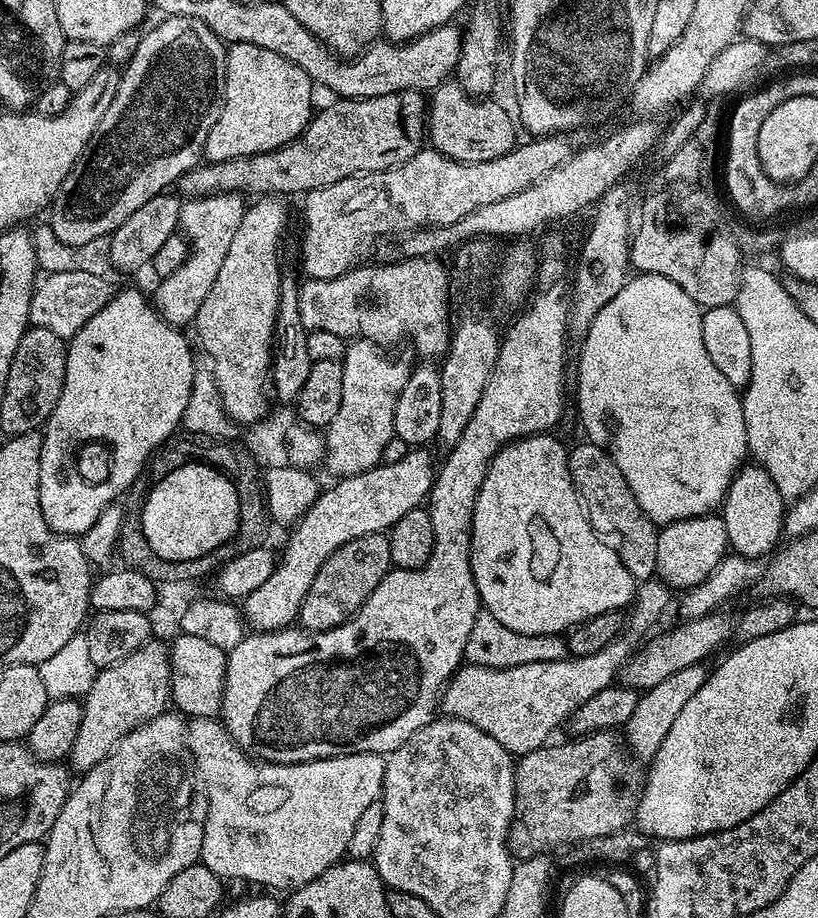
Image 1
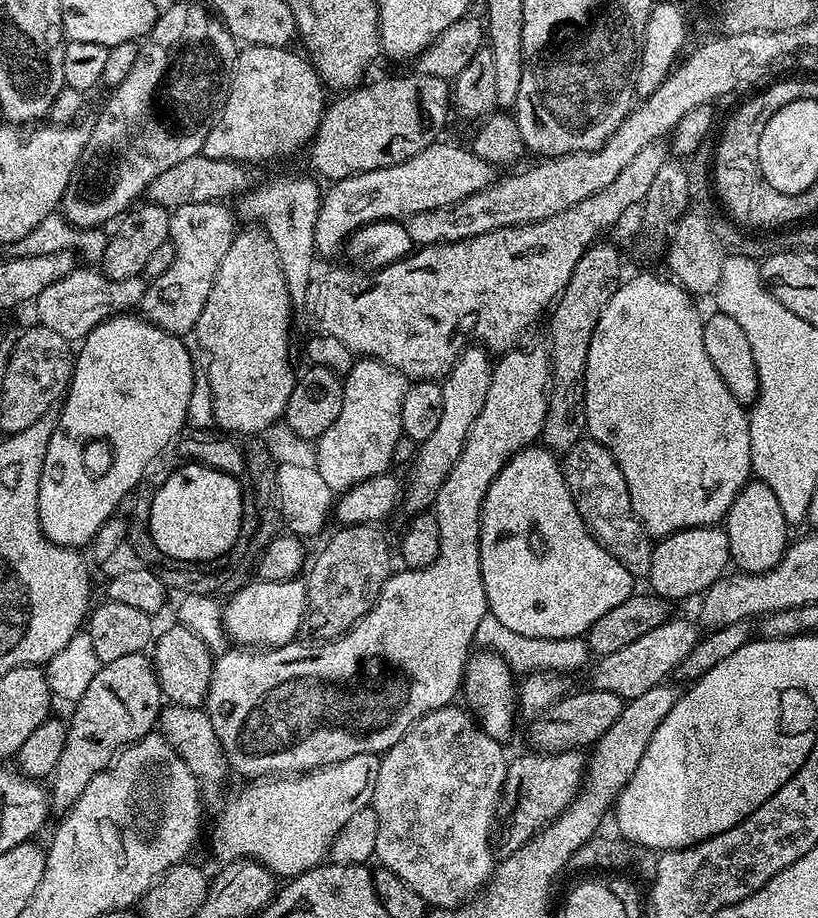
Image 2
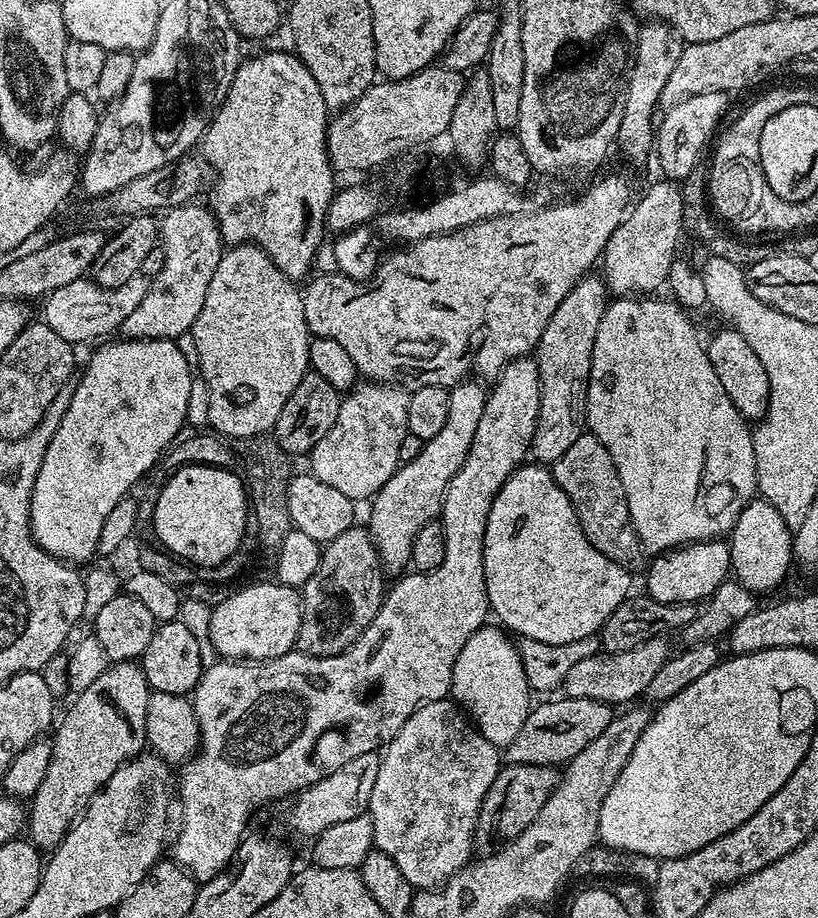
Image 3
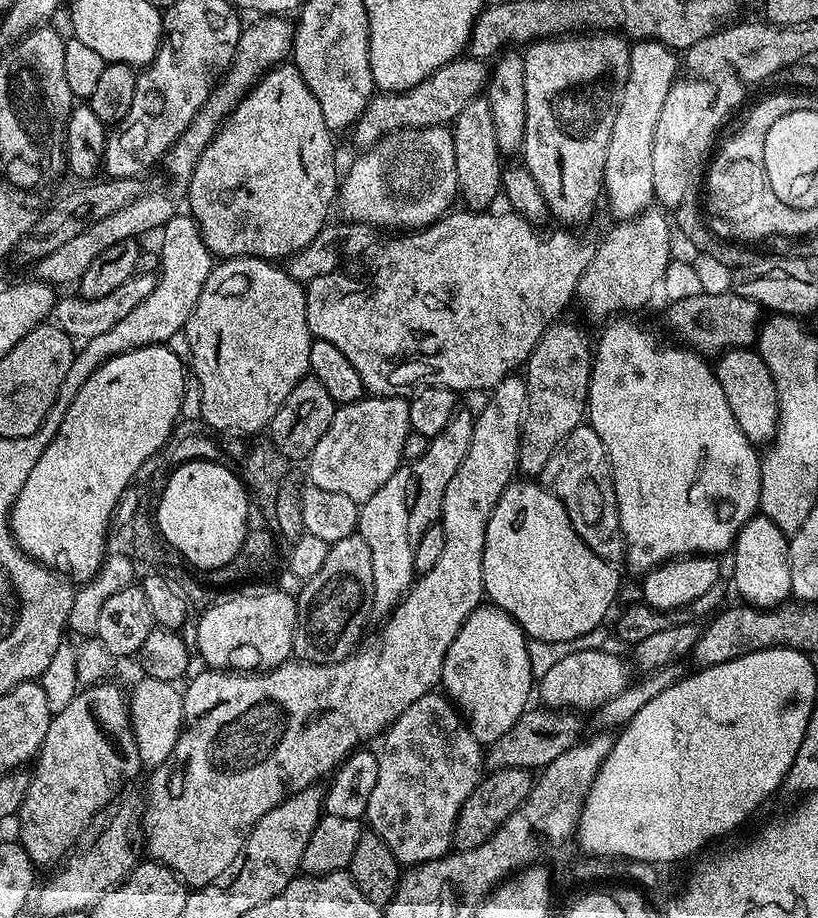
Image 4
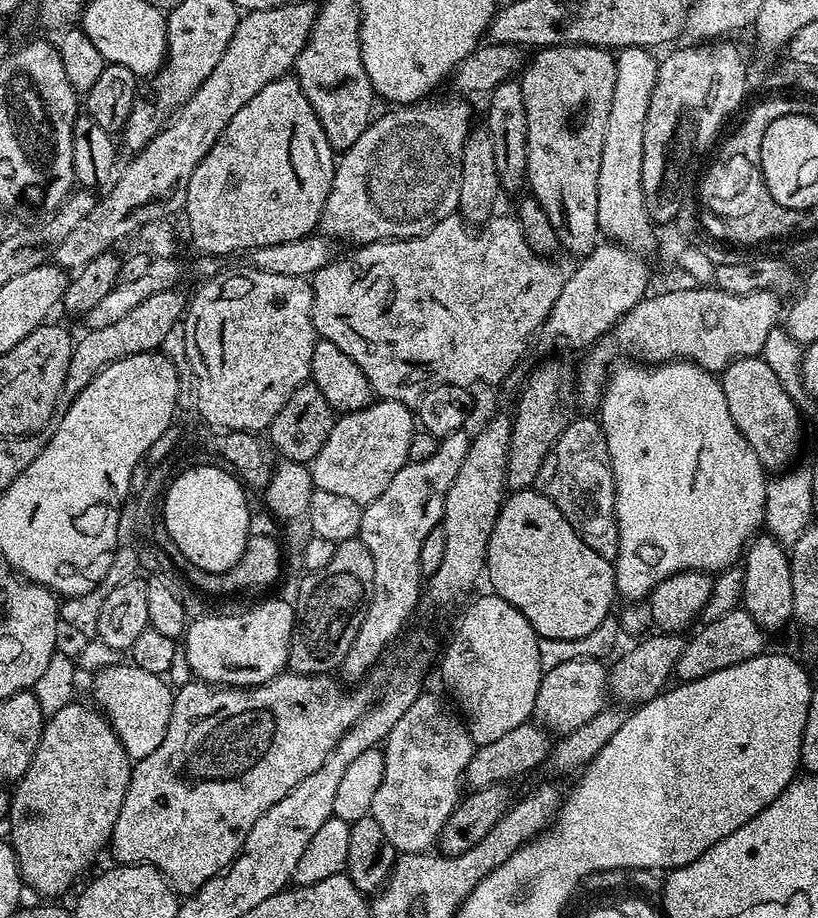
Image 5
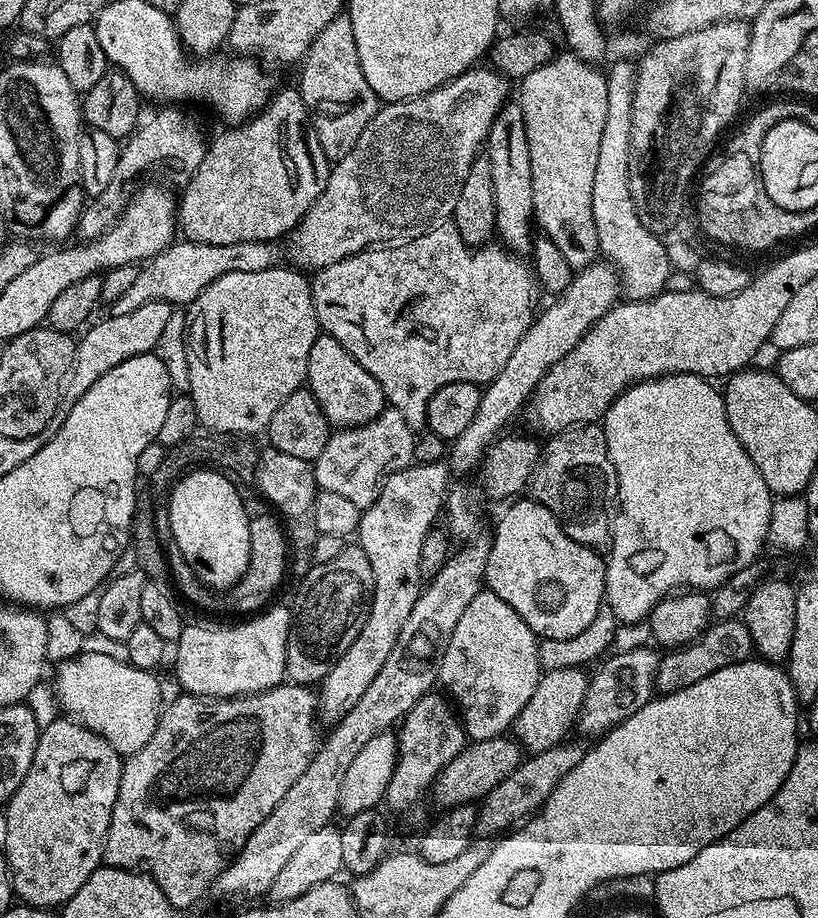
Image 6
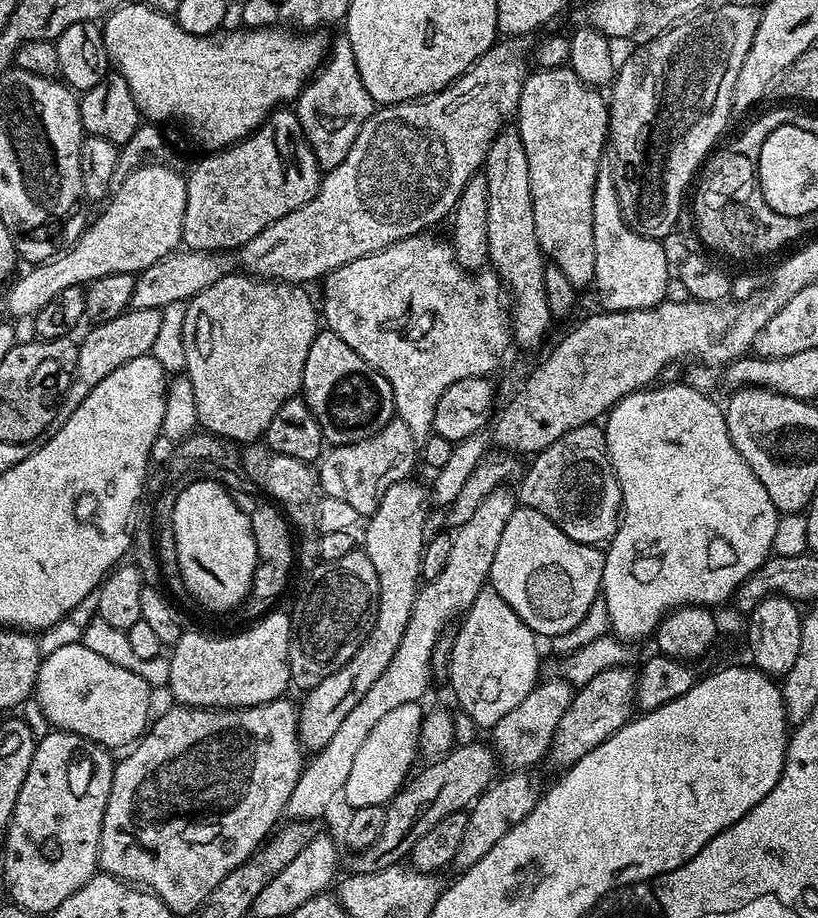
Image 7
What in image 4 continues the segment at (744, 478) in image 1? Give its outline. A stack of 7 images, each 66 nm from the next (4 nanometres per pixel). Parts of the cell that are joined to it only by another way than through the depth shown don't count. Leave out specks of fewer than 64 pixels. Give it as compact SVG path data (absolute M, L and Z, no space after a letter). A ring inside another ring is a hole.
M763 514L752 516L744 523L740 533L736 535L730 557L732 556L732 580L745 605L769 610L789 603L792 588L788 543L786 533Z

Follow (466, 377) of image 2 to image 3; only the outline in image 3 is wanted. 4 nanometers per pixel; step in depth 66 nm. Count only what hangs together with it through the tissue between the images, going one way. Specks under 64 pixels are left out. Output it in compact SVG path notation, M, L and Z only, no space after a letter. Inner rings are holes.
M468 378L447 389L449 413L439 421L440 429L425 439L422 454L418 454L414 462L401 464L390 482L386 482L386 486L371 497L372 509L368 512L366 527L380 555L380 563L389 573L403 573L411 565L414 537L422 526L439 517L450 478L462 470L462 462L466 462L466 454L470 454L474 433L478 430L478 421L482 418L488 397L486 388L475 382L480 383Z

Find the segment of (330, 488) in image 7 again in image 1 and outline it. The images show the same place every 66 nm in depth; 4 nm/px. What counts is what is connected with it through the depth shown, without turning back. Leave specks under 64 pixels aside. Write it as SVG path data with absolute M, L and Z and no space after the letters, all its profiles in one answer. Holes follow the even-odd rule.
M363 338L353 339L345 347L342 361L342 406L326 429L327 449L323 458L323 463L333 472L333 477L357 476L375 468L384 460L386 446L397 435L394 410L400 401L402 386L406 386L406 382L412 377L412 368L406 361L395 360L384 352L387 351L381 345Z

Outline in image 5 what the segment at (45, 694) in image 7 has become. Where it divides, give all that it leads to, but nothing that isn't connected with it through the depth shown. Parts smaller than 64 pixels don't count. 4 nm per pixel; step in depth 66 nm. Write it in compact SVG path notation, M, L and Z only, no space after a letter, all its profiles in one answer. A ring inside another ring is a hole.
M113 662L99 669L92 680L92 696L95 707L108 717L109 724L118 734L128 757L135 761L154 754L166 738L166 728L170 726L173 689L168 689L164 676L155 676L137 668L131 662Z

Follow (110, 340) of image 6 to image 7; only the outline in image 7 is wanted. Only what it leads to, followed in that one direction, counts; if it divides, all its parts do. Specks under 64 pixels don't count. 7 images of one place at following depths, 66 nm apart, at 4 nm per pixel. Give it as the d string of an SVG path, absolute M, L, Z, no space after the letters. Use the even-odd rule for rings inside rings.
M129 307L127 311L118 314L117 317L93 323L92 329L85 334L84 341L82 339L79 341L76 373L72 376L72 381L68 383L67 388L64 389L63 396L60 397L59 415L66 417L74 410L78 410L82 398L86 398L86 394L90 394L90 390L94 390L94 386L98 386L98 382L102 382L102 378L106 378L106 374L114 374L114 370L118 370L118 366L122 366L126 362L134 362L134 358L149 355L161 322L162 314L158 308L138 310Z

